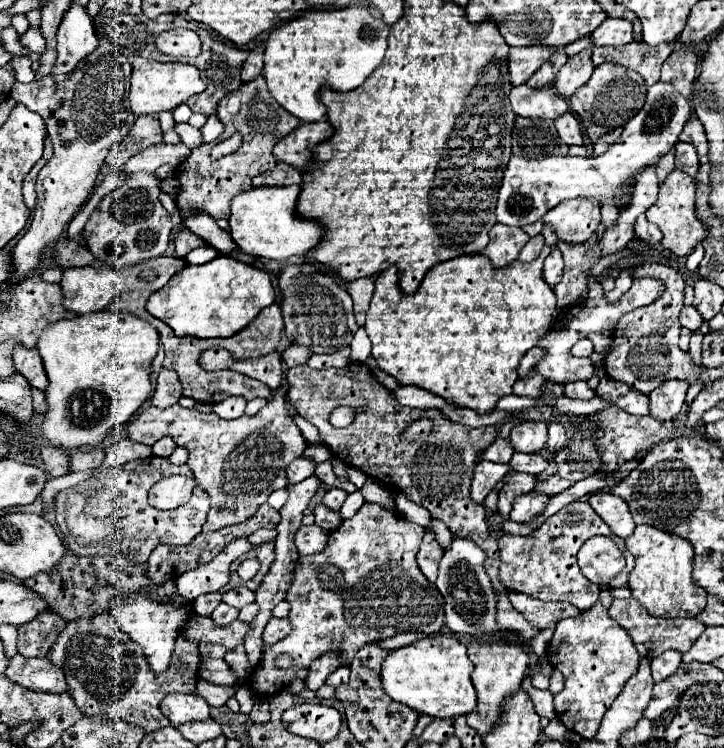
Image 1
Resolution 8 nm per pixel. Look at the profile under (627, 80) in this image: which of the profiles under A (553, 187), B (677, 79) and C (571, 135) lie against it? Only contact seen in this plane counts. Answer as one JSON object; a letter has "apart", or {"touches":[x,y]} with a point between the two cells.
{"A":{"touches":[638,110]},"B":"apart","C":{"touches":[579,120]}}

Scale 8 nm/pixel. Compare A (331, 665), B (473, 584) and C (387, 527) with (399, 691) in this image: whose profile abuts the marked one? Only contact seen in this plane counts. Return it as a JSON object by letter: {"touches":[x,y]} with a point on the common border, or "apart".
{"A":"apart","B":{"touches":[453,635]},"C":{"touches":[434,634]}}

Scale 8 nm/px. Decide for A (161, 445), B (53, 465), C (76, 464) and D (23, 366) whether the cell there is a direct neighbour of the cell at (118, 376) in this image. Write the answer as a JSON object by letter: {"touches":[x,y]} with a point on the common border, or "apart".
{"A":"apart","B":{"touches":[56,447]},"C":{"touches":[85,448]},"D":{"touches":[43,367]}}

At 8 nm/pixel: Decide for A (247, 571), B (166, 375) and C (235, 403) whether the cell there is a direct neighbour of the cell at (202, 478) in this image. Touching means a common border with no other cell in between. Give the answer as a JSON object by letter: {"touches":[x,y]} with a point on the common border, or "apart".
{"A":"apart","B":{"touches":[164,407]},"C":{"touches":[226,418]}}

